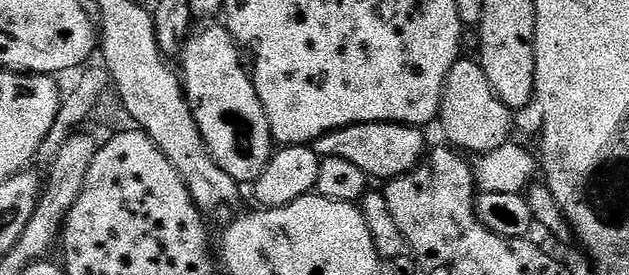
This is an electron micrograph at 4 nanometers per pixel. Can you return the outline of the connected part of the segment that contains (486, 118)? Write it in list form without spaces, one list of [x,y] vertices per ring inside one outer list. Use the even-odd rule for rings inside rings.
[[[461,59],[450,67],[450,75],[444,84],[444,94],[440,104],[438,125],[444,128],[448,136],[447,144],[457,150],[473,149],[473,154],[489,153],[502,147],[513,136],[513,110],[507,109],[490,87],[482,71],[479,60]]]

